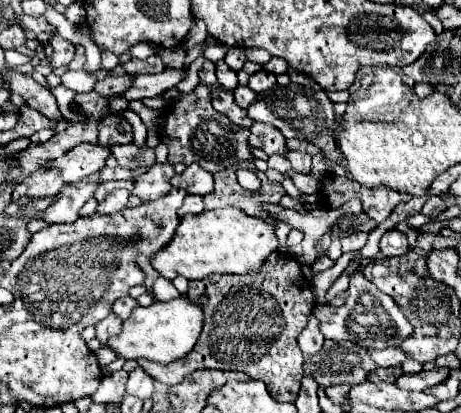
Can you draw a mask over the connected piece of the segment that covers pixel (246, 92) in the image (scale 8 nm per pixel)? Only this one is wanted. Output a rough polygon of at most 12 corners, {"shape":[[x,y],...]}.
{"shape":[[238,86],[234,90],[236,104],[248,108],[256,102],[254,94],[248,86]]}

